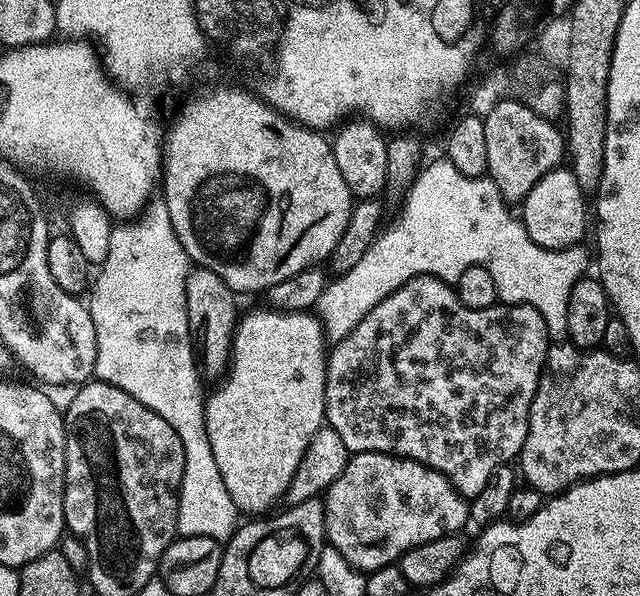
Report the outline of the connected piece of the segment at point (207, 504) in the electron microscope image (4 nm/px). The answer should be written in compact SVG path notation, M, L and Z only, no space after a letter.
M163 197L148 198L134 220L125 222L128 222L125 226L113 225L109 254L99 267L100 275L97 278L95 275L92 299L87 299L86 302L89 312L92 313L96 333L95 377L99 381L122 388L122 392L134 396L134 400L150 408L150 412L158 412L158 416L162 416L162 420L166 420L166 424L170 424L170 428L178 432L178 440L182 440L186 456L186 468L182 472L180 485L177 535L181 538L206 536L227 540L238 525L238 511L230 492L226 492L222 472L218 472L218 463L215 462L214 452L210 448L210 436L206 436L206 394L205 391L200 391L202 374L198 369L196 352L192 349L186 312L186 276L190 269L190 259L186 248L182 248L182 240L178 240L170 224L170 208L166 208Z

